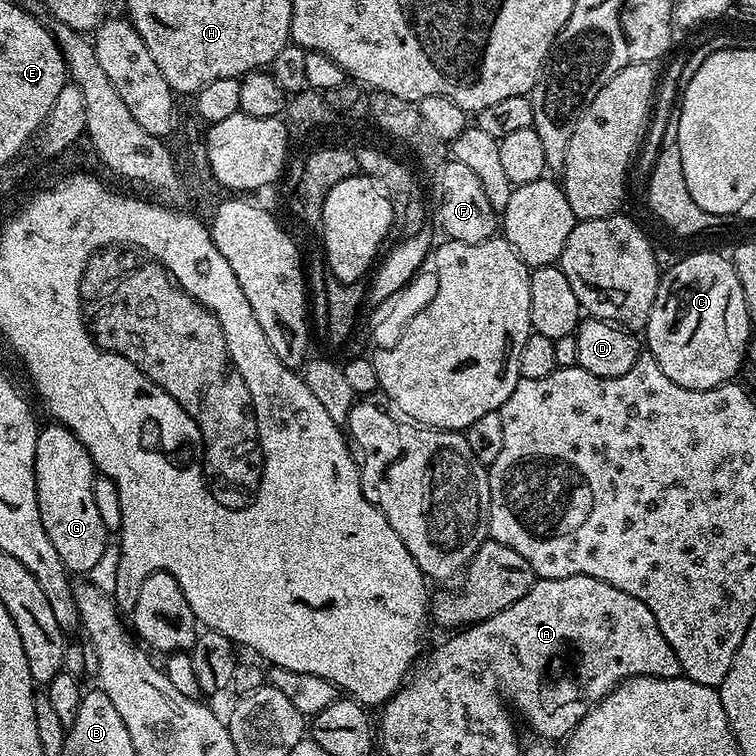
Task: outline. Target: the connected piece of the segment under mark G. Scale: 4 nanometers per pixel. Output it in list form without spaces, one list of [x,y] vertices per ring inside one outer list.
[[[48,422],[48,425],[45,428],[43,425],[36,434],[34,474],[38,514],[42,514],[46,538],[54,542],[58,558],[62,558],[69,573],[87,574],[94,570],[98,558],[102,558],[102,550],[110,547],[110,533],[106,526],[102,526],[98,505],[94,502],[94,469],[86,446],[78,442],[78,438],[69,428]]]

